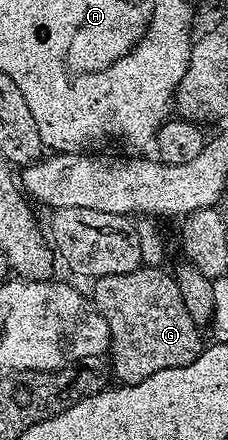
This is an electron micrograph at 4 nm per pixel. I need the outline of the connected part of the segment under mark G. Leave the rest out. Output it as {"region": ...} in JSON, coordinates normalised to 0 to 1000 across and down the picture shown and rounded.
{"region":[[[623,600],[605,614],[539,618],[504,627],[452,627],[404,643],[399,684],[425,707],[469,727],[478,748],[474,811],[487,816],[487,850],[518,870],[579,873],[645,864],[645,855],[680,855],[680,845],[715,845],[715,836],[785,836],[838,827],[890,793],[886,752],[838,727],[838,709],[820,709],[820,691],[803,691],[803,673],[776,652],[776,634],[706,605]]]}

